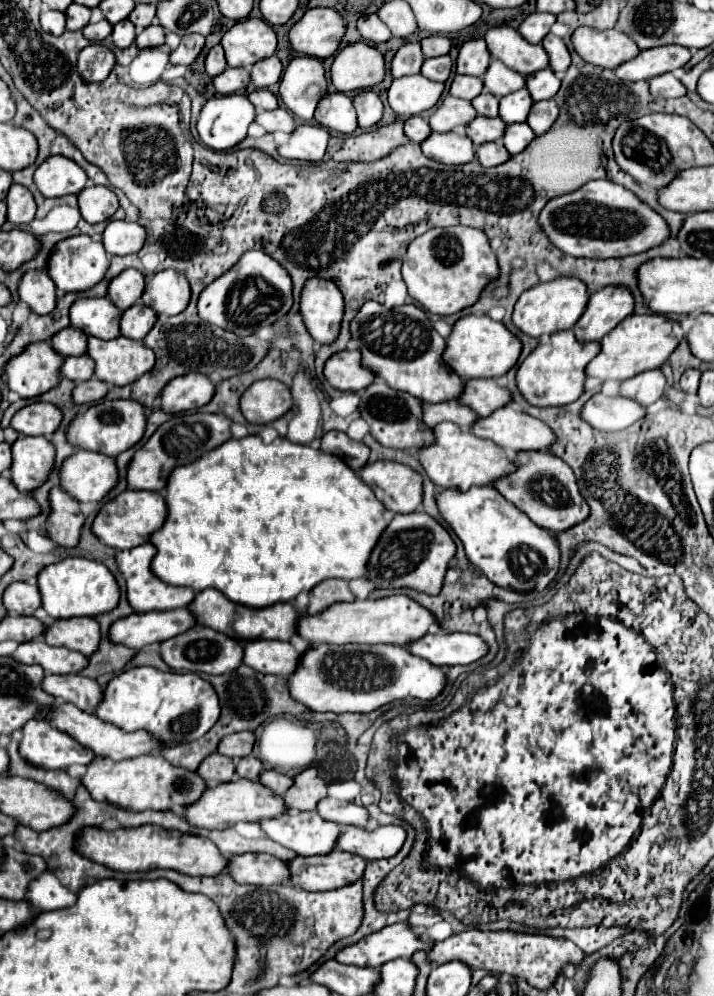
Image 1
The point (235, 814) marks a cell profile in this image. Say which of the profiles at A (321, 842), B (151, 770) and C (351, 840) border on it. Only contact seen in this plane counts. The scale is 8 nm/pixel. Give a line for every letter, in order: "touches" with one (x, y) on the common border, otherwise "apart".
A: touches (273, 817)
B: touches (198, 798)
C: apart

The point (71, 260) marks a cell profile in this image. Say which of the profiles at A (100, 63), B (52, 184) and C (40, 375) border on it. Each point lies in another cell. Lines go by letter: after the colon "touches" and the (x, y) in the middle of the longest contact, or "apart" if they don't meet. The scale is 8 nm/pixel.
A: apart
B: apart
C: apart

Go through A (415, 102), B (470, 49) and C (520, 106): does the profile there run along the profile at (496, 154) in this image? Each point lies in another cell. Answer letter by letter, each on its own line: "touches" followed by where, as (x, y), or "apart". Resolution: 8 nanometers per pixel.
A: apart
B: apart
C: apart

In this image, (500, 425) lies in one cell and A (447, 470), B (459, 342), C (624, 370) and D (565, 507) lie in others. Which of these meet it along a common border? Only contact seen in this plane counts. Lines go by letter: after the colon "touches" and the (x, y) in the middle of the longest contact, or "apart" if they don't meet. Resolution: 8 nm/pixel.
A: touches (491, 440)
B: apart
C: apart
D: touches (531, 450)

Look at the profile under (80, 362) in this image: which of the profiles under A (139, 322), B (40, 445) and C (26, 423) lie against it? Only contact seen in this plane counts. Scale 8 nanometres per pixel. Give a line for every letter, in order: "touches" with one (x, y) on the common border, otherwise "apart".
A: apart
B: apart
C: apart

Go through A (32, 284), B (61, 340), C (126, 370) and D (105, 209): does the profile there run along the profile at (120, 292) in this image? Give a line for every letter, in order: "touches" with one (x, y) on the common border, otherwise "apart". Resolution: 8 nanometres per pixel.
A: apart
B: apart
C: apart
D: apart

